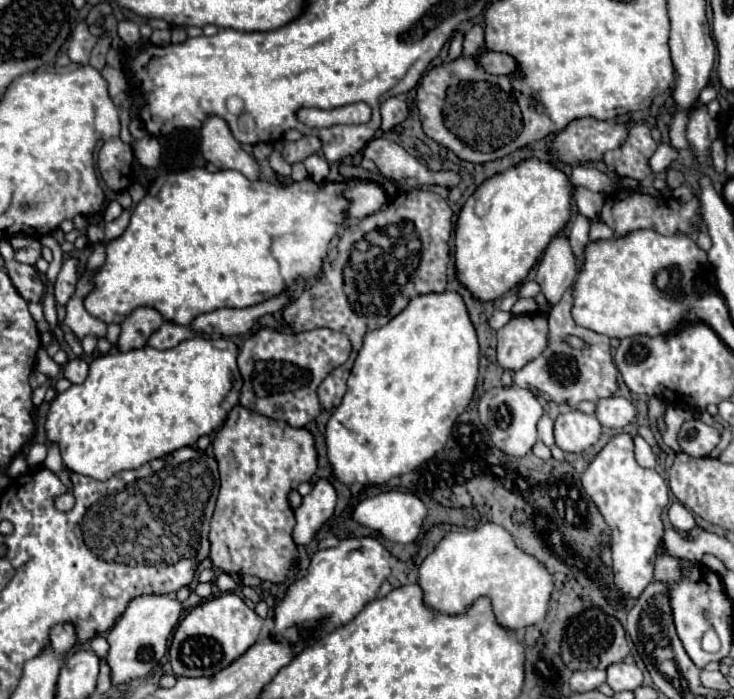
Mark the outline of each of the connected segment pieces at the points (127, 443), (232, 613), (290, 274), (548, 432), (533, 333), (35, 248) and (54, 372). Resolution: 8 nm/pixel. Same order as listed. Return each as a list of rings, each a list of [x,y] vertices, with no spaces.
[[[193,337],[193,339],[187,339],[183,343],[179,343],[177,347],[173,349],[167,349],[167,351],[159,351],[159,349],[153,349],[153,347],[143,347],[143,349],[135,349],[135,351],[127,351],[127,353],[107,353],[107,355],[101,355],[97,357],[91,365],[89,365],[89,377],[85,379],[85,383],[81,385],[71,385],[65,393],[59,393],[53,401],[51,401],[51,407],[49,407],[49,415],[47,415],[47,421],[45,421],[45,429],[47,429],[47,443],[57,443],[59,445],[59,451],[61,451],[61,457],[63,457],[63,463],[65,467],[71,471],[71,473],[77,473],[77,475],[87,475],[91,479],[97,479],[97,481],[107,481],[111,479],[115,473],[119,471],[125,471],[125,469],[137,469],[153,459],[159,459],[159,457],[165,457],[169,453],[173,453],[175,449],[181,449],[181,447],[191,447],[197,443],[197,439],[201,435],[209,435],[213,431],[217,431],[227,413],[237,405],[239,401],[239,393],[241,393],[241,375],[239,375],[239,369],[237,369],[237,347],[227,341],[227,339],[209,339],[209,337]]]
[[[223,593],[221,597],[197,605],[179,623],[169,647],[169,663],[175,675],[181,677],[213,677],[241,657],[241,653],[261,637],[261,631],[263,619],[235,593]]]
[[[201,167],[183,171],[183,173],[161,175],[161,177],[155,179],[155,183],[151,185],[149,193],[133,209],[133,215],[131,215],[131,221],[129,221],[125,233],[121,237],[105,243],[105,263],[93,273],[93,289],[85,295],[83,305],[85,305],[87,313],[91,313],[93,317],[105,321],[107,325],[109,323],[121,323],[137,307],[153,307],[163,315],[165,321],[171,321],[171,323],[177,323],[177,325],[189,325],[197,315],[209,313],[213,309],[221,309],[221,307],[251,307],[251,305],[267,301],[267,299],[271,299],[275,295],[281,295],[295,281],[299,281],[299,279],[315,279],[319,275],[321,265],[323,265],[323,257],[329,251],[331,239],[339,233],[339,229],[343,229],[347,201],[339,197],[339,191],[345,185],[355,185],[355,181],[319,185],[319,183],[315,183],[311,179],[305,179],[301,183],[281,187],[281,185],[269,183],[265,179],[249,181],[239,171],[215,171],[215,173],[209,173],[209,171],[205,171]]]
[[[543,415],[537,423],[537,433],[539,433],[539,439],[545,443],[545,445],[553,445],[555,439],[553,439],[553,421],[549,415]]]
[[[539,313],[515,315],[497,331],[497,363],[519,371],[547,347],[547,319]]]
[[[33,241],[29,247],[15,251],[15,259],[21,261],[21,263],[27,263],[27,265],[35,265],[39,257],[41,257],[41,245],[39,245],[39,241]]]
[[[39,349],[39,353],[37,353],[37,371],[45,373],[45,375],[49,375],[49,377],[53,377],[53,379],[57,379],[61,367],[47,355],[45,349]]]

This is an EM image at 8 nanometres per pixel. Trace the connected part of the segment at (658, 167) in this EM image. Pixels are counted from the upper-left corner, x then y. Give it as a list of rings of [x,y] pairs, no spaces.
[[[661,143],[659,147],[657,147],[657,151],[655,151],[655,155],[651,157],[651,171],[653,173],[659,173],[659,171],[665,171],[667,167],[669,167],[669,163],[671,161],[675,161],[675,157],[677,157],[677,151],[669,145],[669,143]]]

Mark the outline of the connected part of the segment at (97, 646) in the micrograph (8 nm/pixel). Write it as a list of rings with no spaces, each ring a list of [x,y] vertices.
[[[97,635],[95,639],[91,639],[91,643],[87,645],[89,651],[97,653],[97,657],[105,657],[105,653],[109,653],[109,643],[105,635]]]

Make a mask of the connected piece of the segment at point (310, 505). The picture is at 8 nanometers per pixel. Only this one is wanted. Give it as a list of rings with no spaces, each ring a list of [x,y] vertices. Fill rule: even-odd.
[[[319,479],[311,493],[303,497],[301,505],[293,509],[295,513],[295,527],[293,527],[293,541],[297,545],[307,545],[319,527],[333,515],[337,503],[337,491],[327,479]]]

